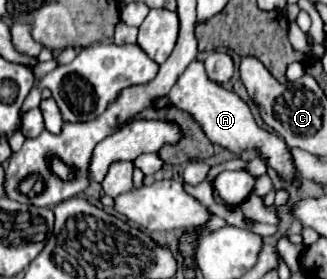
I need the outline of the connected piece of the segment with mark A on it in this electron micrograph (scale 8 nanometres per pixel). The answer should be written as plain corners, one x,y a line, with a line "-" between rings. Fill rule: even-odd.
200,60
190,62
190,66
184,70
184,74
178,78
178,82
172,86
172,90
168,94
168,104
176,106
180,110
188,110
188,114
192,114
192,118
196,118
196,122
200,122
200,126
202,126
204,134
210,138
210,142
220,144
222,148
228,148
230,152
244,152
248,148
256,148
262,154
262,158
282,176
282,180
288,180
296,174
286,142
280,136
262,130
254,122
248,104
244,100
240,100
234,92
212,82
206,76
204,64

